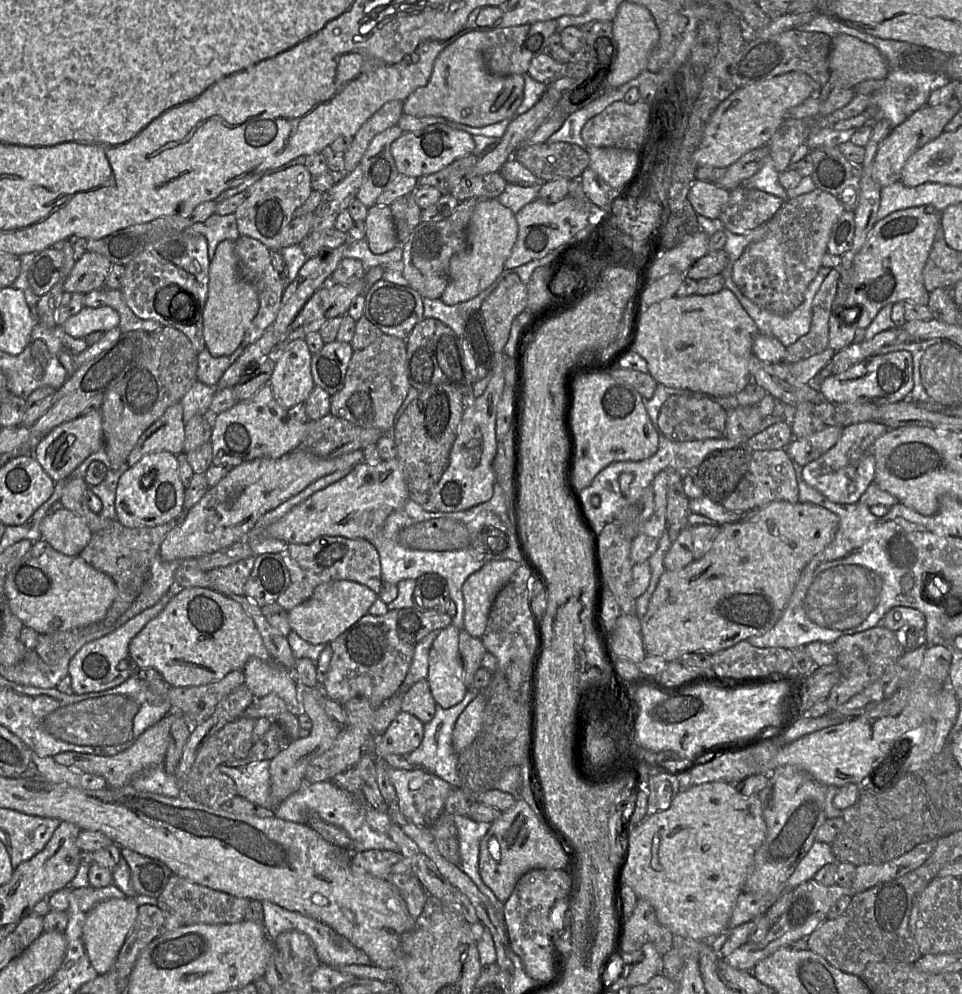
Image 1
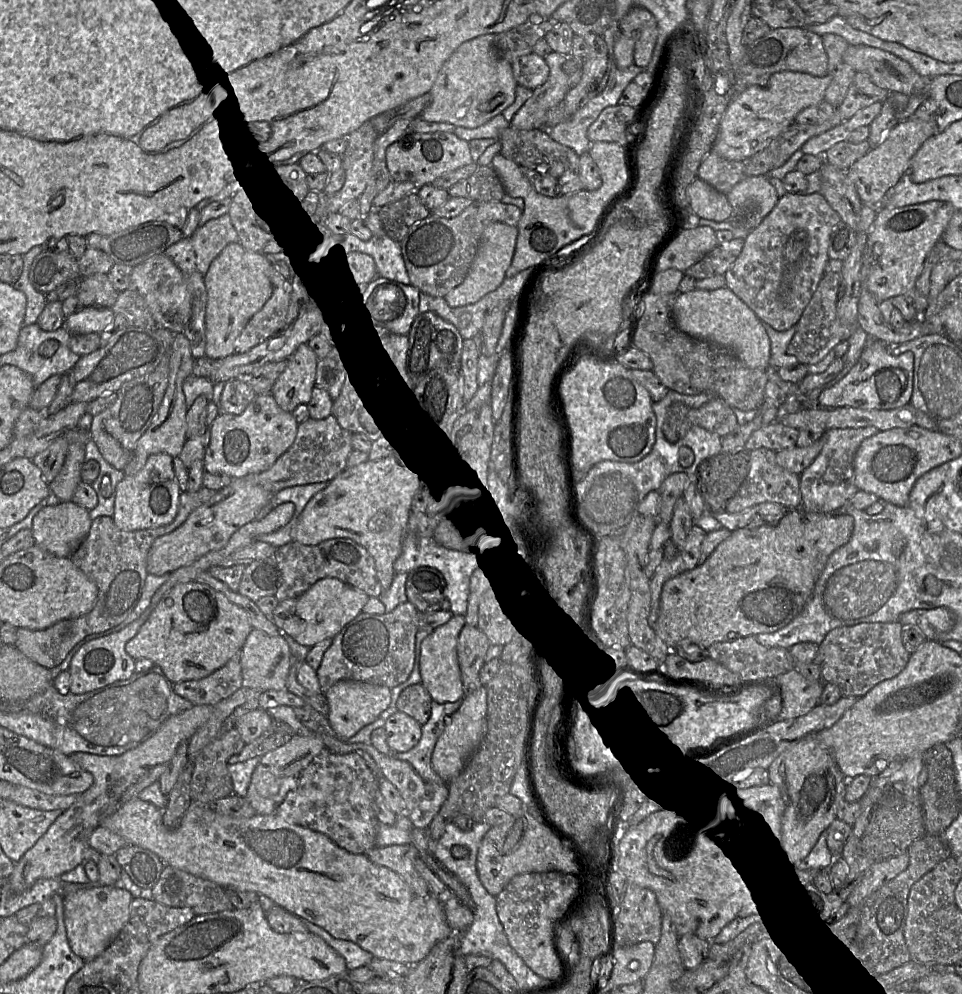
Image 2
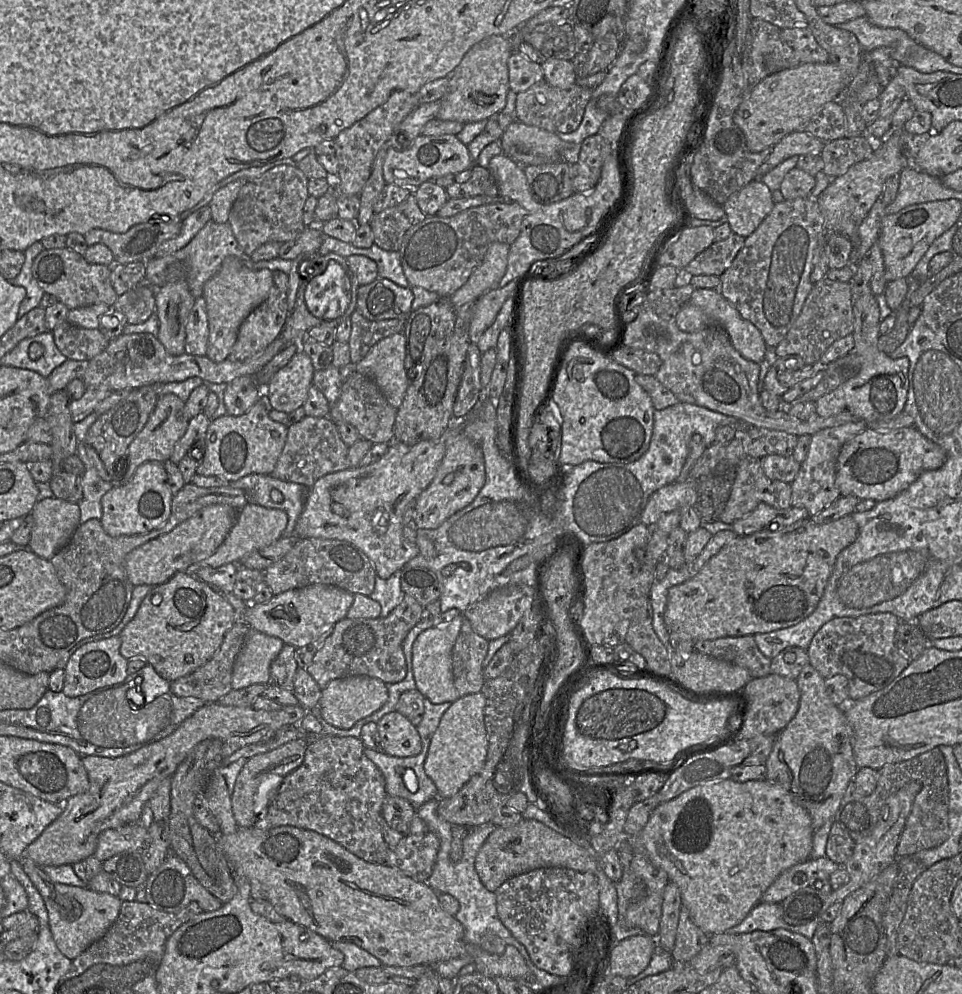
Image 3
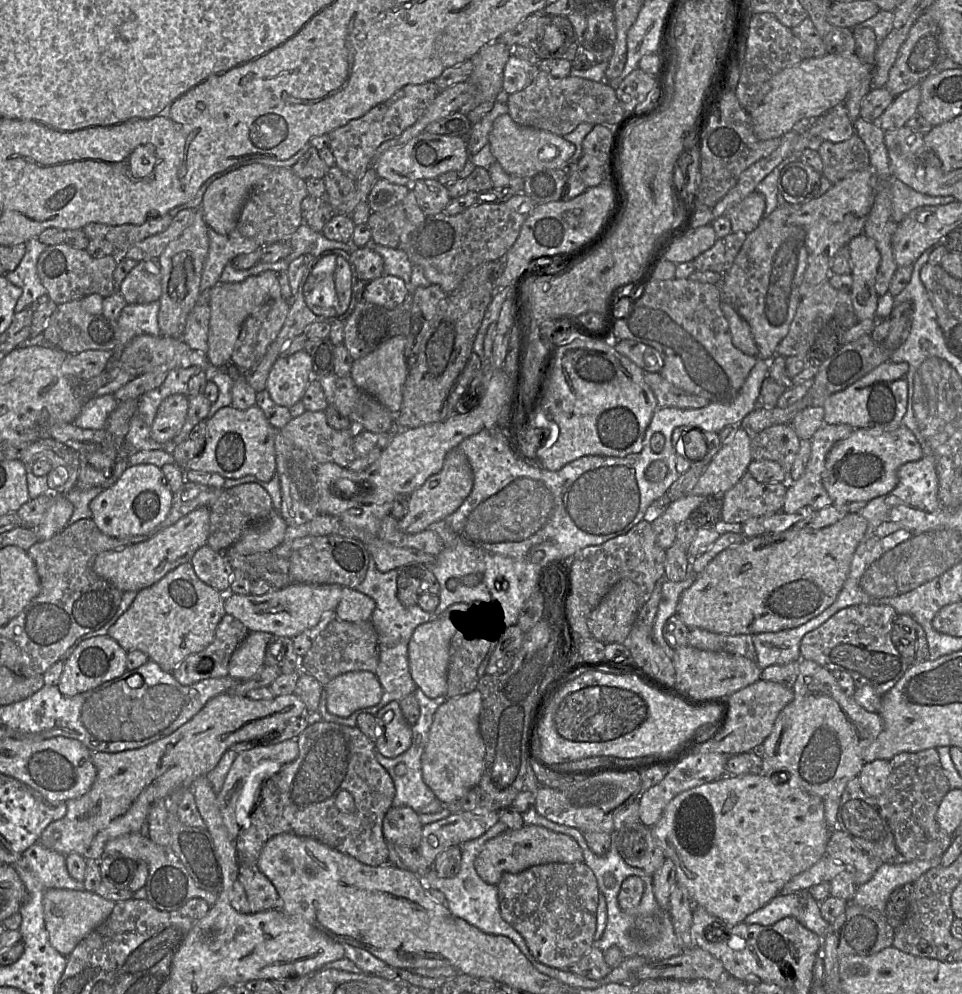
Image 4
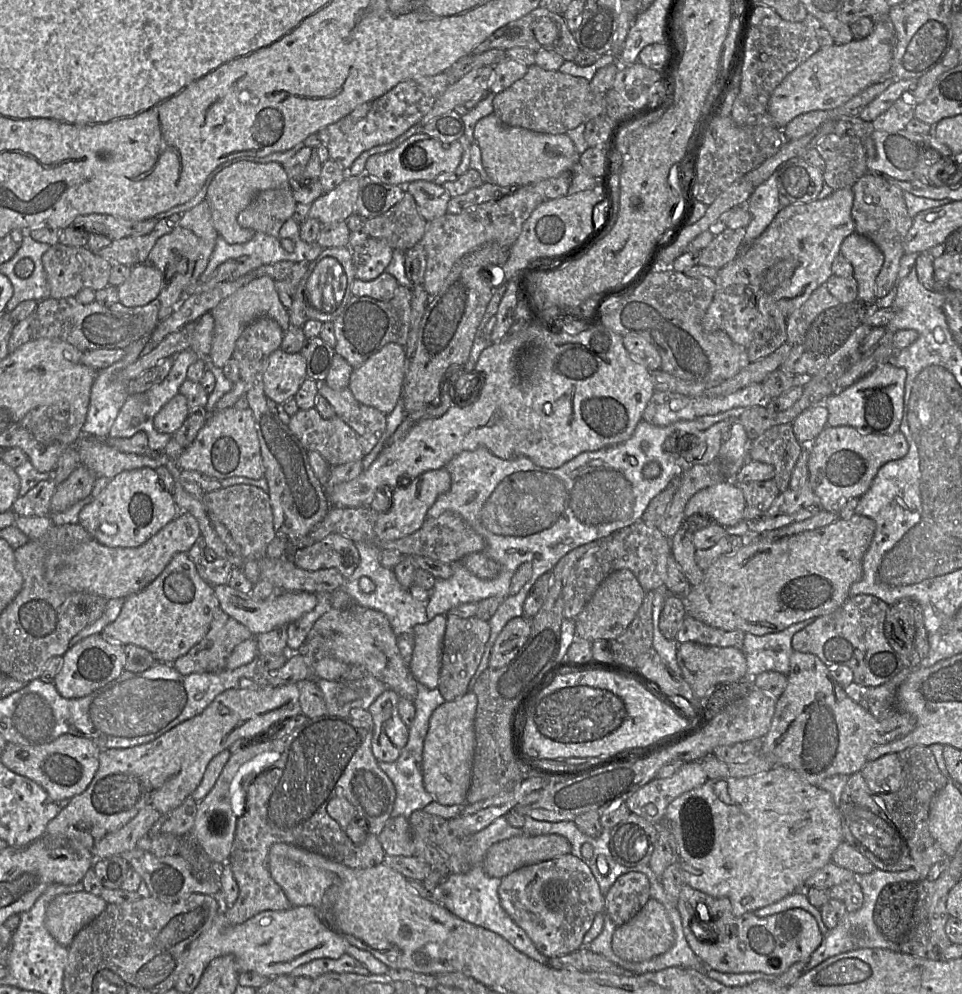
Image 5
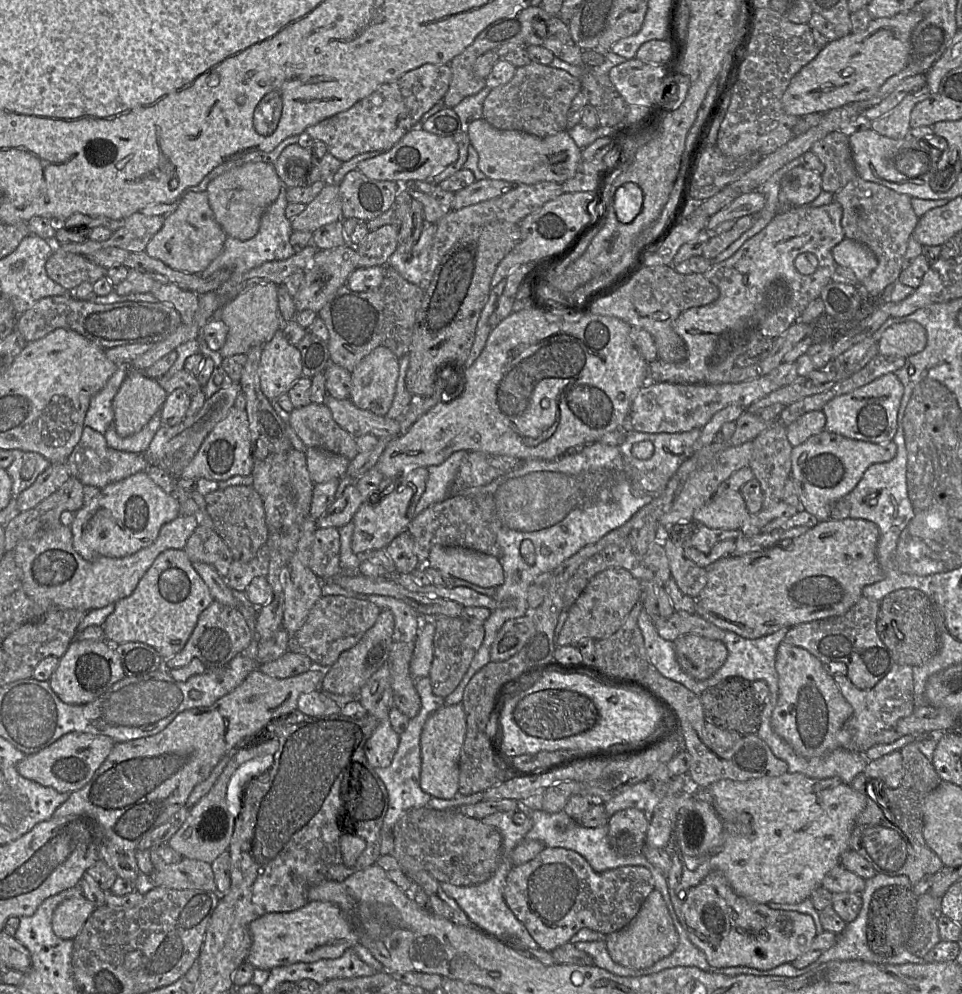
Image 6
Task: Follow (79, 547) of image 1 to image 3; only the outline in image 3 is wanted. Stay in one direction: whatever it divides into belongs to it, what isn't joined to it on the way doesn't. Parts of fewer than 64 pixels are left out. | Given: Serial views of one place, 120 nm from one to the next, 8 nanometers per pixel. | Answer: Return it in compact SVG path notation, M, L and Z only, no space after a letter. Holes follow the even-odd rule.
M56 497L39 499L31 515L34 524L28 549L47 560L67 545L81 524L78 504Z

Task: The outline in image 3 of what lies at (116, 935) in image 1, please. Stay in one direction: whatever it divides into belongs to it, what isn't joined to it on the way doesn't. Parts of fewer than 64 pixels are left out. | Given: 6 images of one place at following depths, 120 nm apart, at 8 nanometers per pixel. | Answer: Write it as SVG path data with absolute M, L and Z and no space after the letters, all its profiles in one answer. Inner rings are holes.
M22 857L17 861L43 898L56 946L70 960L75 959L92 943L103 937L117 919L122 904L118 896L95 892L88 886L80 888L54 882L31 859Z

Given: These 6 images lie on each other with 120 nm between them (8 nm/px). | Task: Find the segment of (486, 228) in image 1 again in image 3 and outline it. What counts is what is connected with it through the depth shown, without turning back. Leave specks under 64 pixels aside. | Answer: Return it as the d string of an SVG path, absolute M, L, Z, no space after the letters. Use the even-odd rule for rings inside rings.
M501 242L490 244L482 263L471 273L467 282L449 297L454 308L473 304L488 291L499 287L504 276L510 245Z

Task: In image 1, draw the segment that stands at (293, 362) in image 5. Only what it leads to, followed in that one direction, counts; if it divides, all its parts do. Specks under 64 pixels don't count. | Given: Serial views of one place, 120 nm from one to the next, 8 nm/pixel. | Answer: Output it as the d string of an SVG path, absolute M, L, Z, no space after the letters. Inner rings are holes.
M305 338L294 339L284 344L274 355L275 368L269 380L275 397L286 409L298 403L304 403L314 388L314 381L311 374L310 352Z

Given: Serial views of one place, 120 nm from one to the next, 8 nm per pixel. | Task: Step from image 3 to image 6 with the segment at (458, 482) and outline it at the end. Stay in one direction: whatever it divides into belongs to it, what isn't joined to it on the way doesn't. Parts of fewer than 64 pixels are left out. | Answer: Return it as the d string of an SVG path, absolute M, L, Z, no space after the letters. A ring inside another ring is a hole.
M424 467L409 469L397 478L384 477L379 490L371 496L369 502L359 507L353 517L354 532L351 548L355 554L385 550L399 534L408 530L415 518L415 507L425 491L427 477L428 471Z

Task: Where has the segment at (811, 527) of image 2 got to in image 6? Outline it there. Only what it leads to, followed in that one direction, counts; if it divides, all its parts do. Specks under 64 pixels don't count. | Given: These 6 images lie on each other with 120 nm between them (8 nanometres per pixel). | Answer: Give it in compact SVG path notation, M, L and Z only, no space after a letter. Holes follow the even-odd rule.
M852 518L842 520L829 519L818 522L816 526L809 528L806 533L795 539L783 540L778 546L772 546L762 551L750 552L744 555L725 556L707 568L706 586L696 598L696 614L717 627L746 639L757 639L782 628L791 628L801 623L843 615L862 597L862 590L865 586L881 581L884 578L883 570L877 559L879 534L878 525L869 520Z

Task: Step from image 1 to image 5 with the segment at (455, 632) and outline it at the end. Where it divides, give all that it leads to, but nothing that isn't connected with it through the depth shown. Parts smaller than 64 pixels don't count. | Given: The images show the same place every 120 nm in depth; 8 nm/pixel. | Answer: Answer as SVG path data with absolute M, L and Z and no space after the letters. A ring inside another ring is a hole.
M437 615L426 624L414 627L414 650L409 668L417 682L430 689L439 684L446 624L447 616Z

